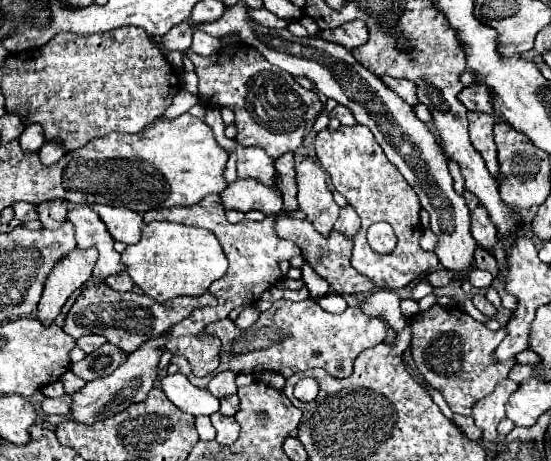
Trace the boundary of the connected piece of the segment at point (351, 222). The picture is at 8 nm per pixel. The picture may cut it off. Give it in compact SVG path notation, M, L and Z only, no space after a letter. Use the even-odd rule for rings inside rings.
M351 205L341 209L339 219L335 223L335 229L341 231L343 235L347 235L349 239L353 239L357 235L357 231L359 231L359 215L357 215L357 211Z

